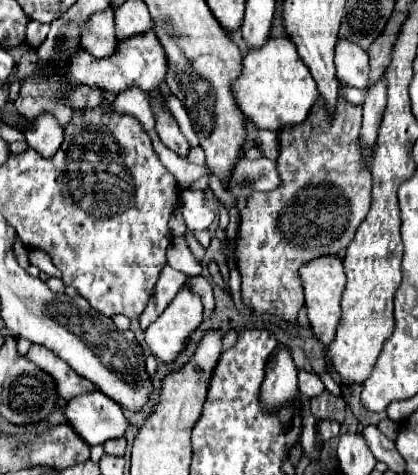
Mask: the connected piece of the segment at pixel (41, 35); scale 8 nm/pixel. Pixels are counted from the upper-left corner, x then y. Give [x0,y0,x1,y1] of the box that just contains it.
[26,20,50,48]

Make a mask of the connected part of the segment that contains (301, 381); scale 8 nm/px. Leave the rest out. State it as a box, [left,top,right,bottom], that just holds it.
[298,370,324,398]

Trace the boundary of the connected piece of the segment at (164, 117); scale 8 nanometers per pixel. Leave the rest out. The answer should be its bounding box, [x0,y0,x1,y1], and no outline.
[150,94,190,158]

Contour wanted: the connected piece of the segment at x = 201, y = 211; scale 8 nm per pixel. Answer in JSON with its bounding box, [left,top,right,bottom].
[180,188,216,230]

